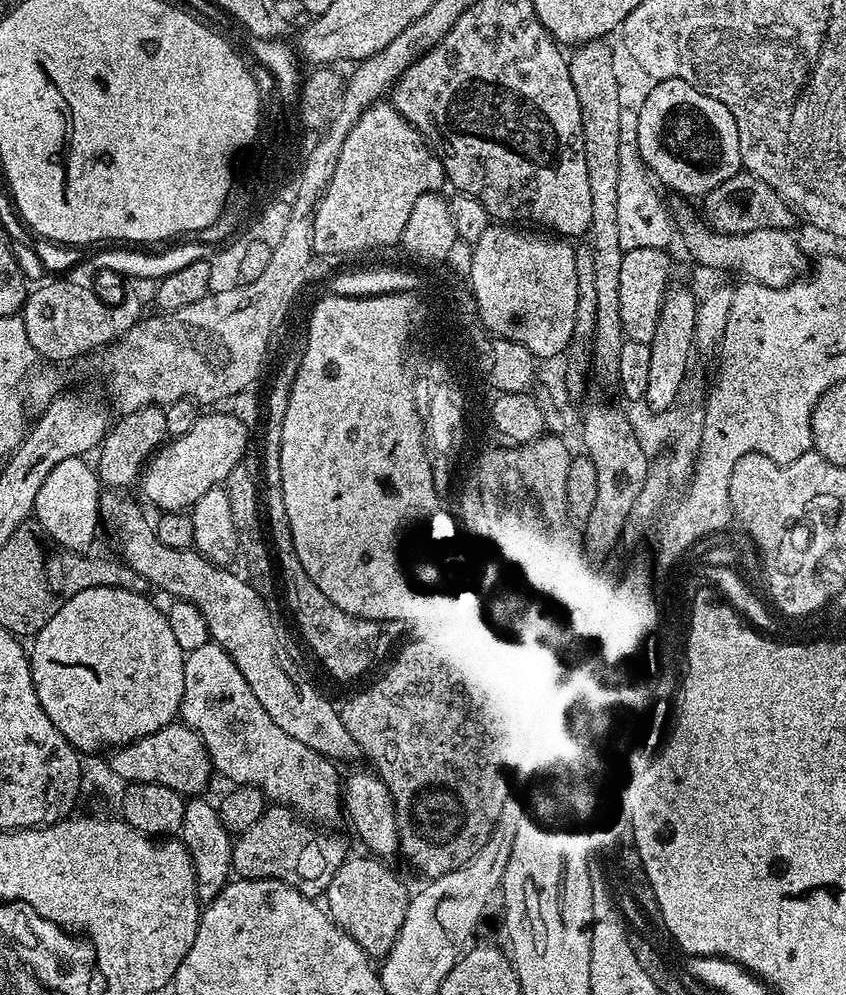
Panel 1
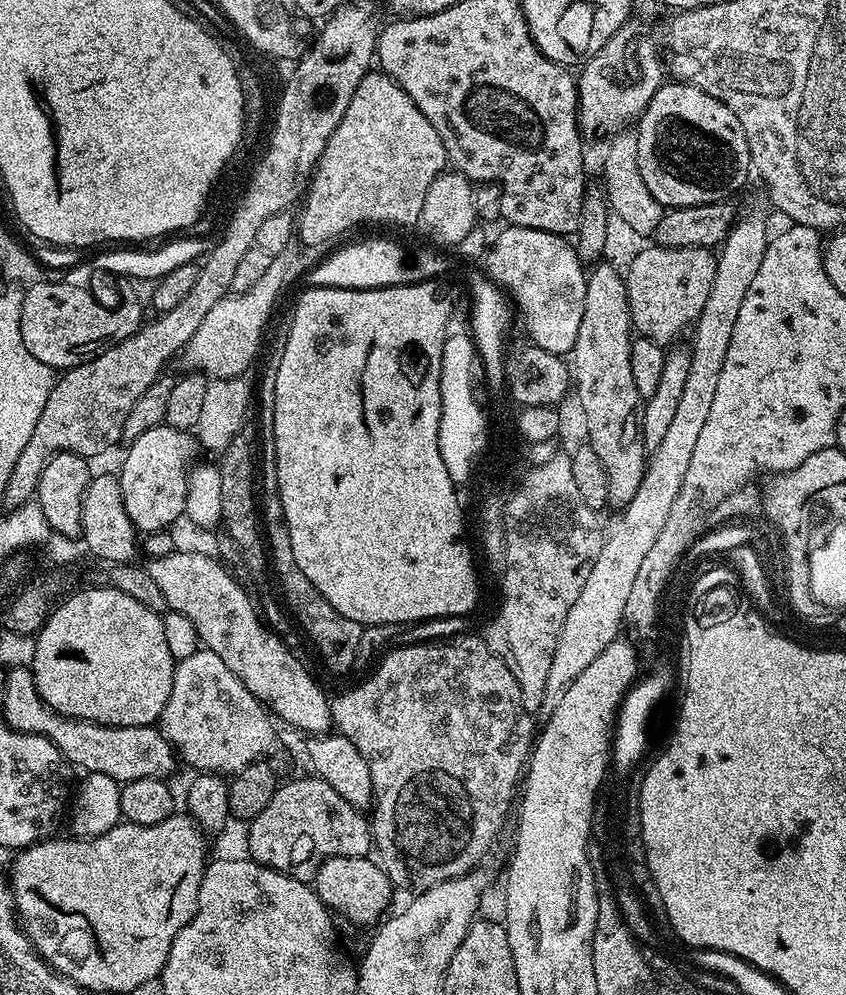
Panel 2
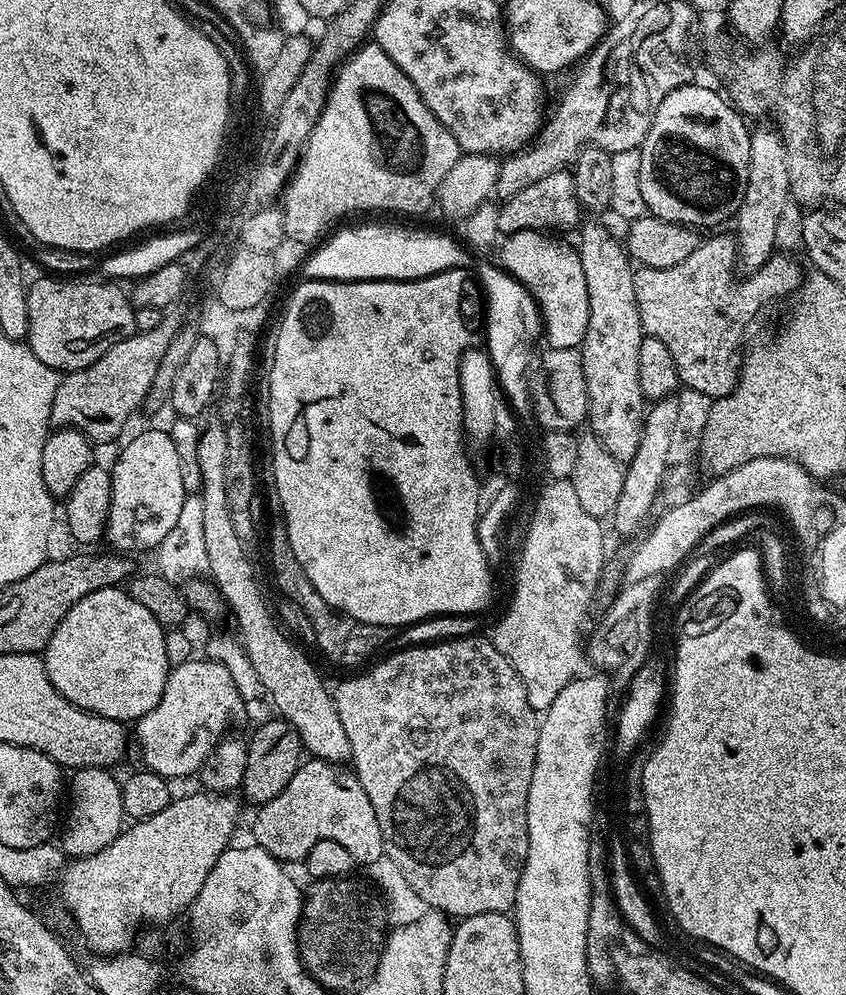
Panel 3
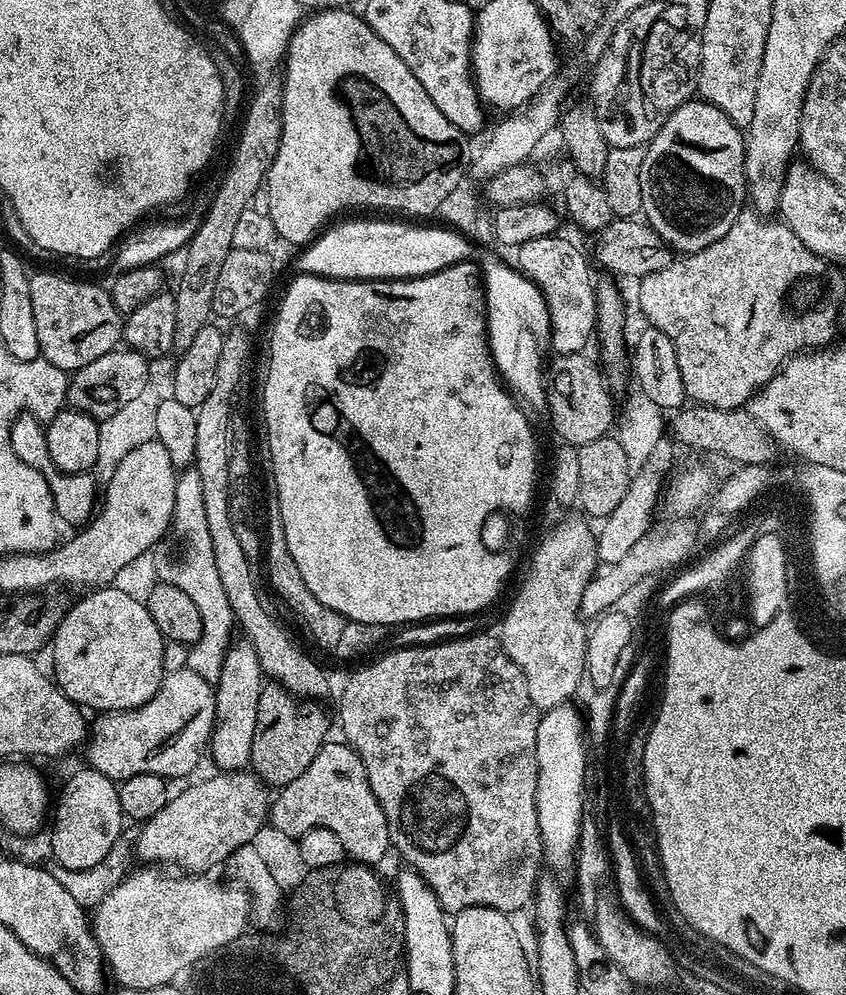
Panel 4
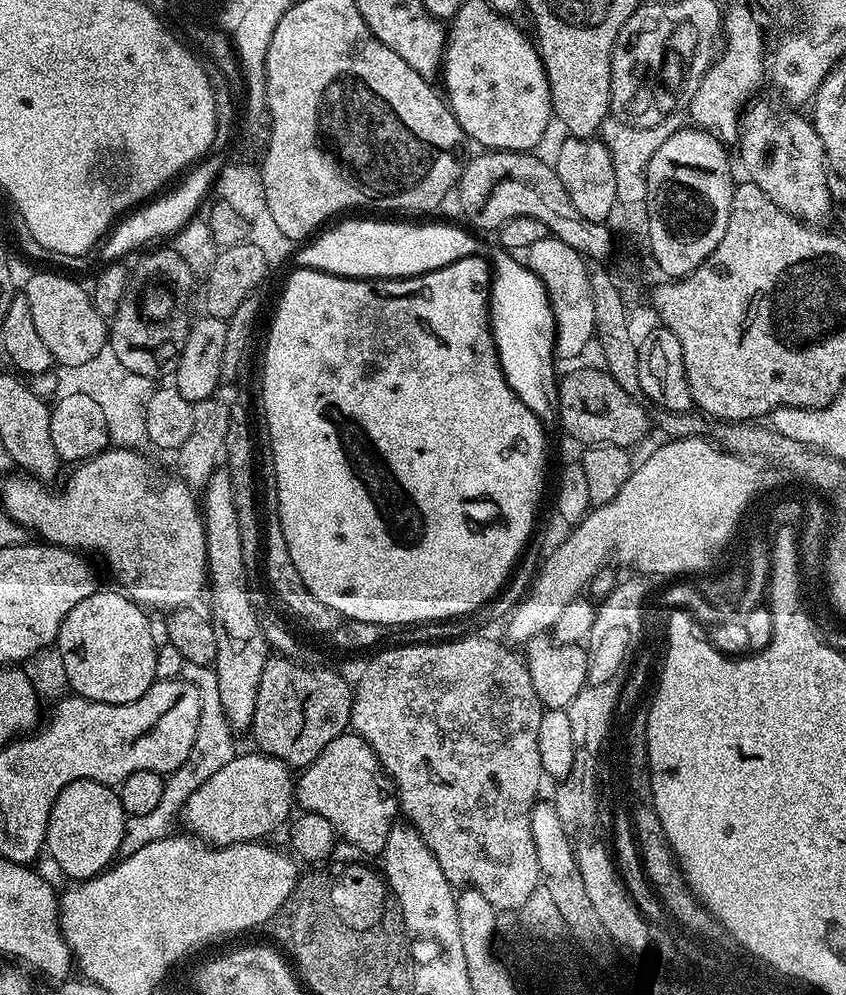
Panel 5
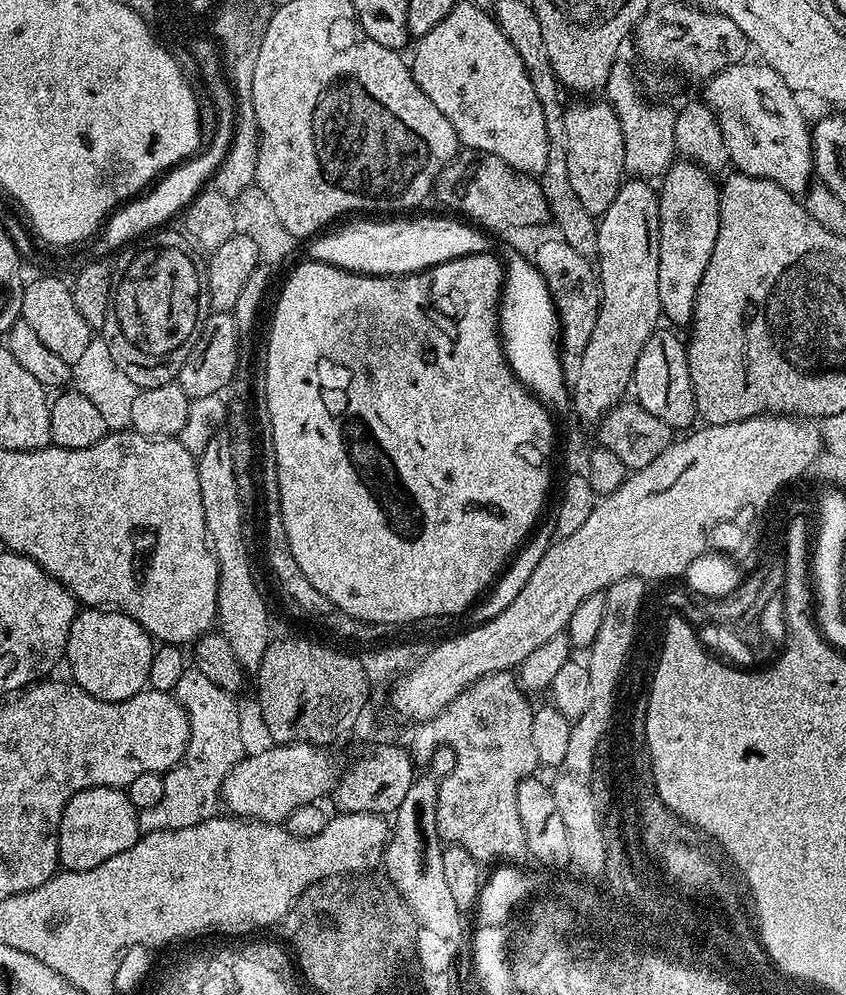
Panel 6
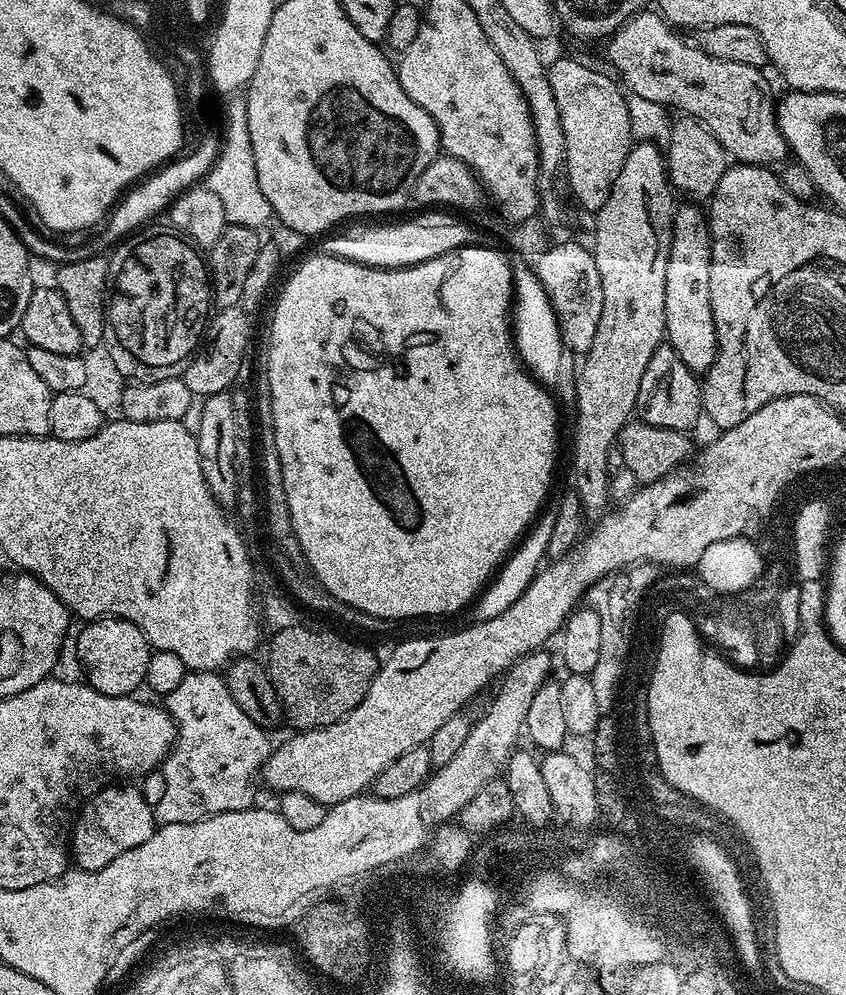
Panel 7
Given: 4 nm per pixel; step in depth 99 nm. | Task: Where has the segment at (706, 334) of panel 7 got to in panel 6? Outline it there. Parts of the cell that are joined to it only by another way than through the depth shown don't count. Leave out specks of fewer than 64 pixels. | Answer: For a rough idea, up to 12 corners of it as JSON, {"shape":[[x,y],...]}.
{"shape":[[700,165],[658,184],[658,298],[692,323],[720,233],[720,190]]}

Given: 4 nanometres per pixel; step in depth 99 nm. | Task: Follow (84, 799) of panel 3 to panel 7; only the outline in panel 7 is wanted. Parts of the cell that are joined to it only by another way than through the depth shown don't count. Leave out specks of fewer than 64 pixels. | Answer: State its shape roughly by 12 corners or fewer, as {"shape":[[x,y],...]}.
{"shape":[[105,786],[75,813],[70,856],[102,870],[156,833],[139,787]]}

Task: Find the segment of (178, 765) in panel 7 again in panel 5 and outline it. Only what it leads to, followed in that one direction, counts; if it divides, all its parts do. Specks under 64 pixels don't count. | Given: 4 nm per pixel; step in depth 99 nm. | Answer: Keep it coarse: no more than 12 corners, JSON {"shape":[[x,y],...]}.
{"shape":[[182,666],[198,690],[194,746],[151,814],[124,821],[120,856],[165,840],[184,803],[238,754],[215,667]]}

